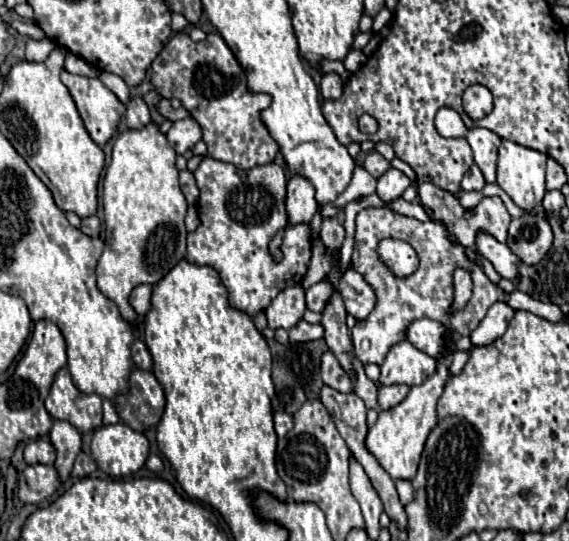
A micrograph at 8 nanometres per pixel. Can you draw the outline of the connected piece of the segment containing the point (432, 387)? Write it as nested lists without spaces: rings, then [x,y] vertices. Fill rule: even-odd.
[[[448,332],[446,336],[446,346],[442,356],[438,358],[436,364],[436,372],[420,386],[412,386],[408,396],[394,408],[380,412],[376,424],[368,430],[366,436],[366,448],[378,458],[378,462],[382,464],[382,468],[392,476],[392,480],[404,478],[404,480],[412,480],[416,476],[416,468],[420,462],[420,454],[424,450],[426,438],[432,432],[432,428],[436,428],[436,402],[444,392],[444,384],[448,382],[450,376],[450,364],[452,364],[452,354],[454,354],[454,338],[452,332]]]

